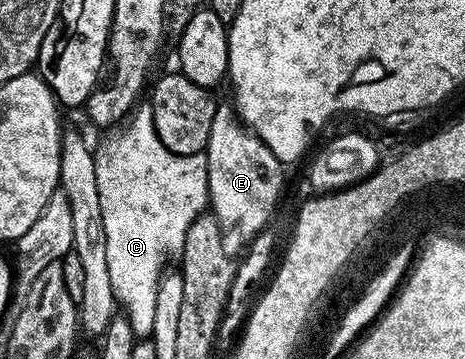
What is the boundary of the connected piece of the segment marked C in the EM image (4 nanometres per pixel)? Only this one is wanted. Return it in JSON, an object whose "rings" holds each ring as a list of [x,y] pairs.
{"rings":[[[140,104],[123,124],[109,129],[95,147],[94,172],[98,180],[98,200],[106,232],[106,265],[110,267],[110,285],[114,287],[119,309],[130,320],[137,339],[149,337],[154,328],[154,308],[158,305],[158,284],[165,273],[168,257],[184,249],[186,234],[199,214],[209,209],[207,153],[175,154],[162,144],[154,128],[152,107]]]}

